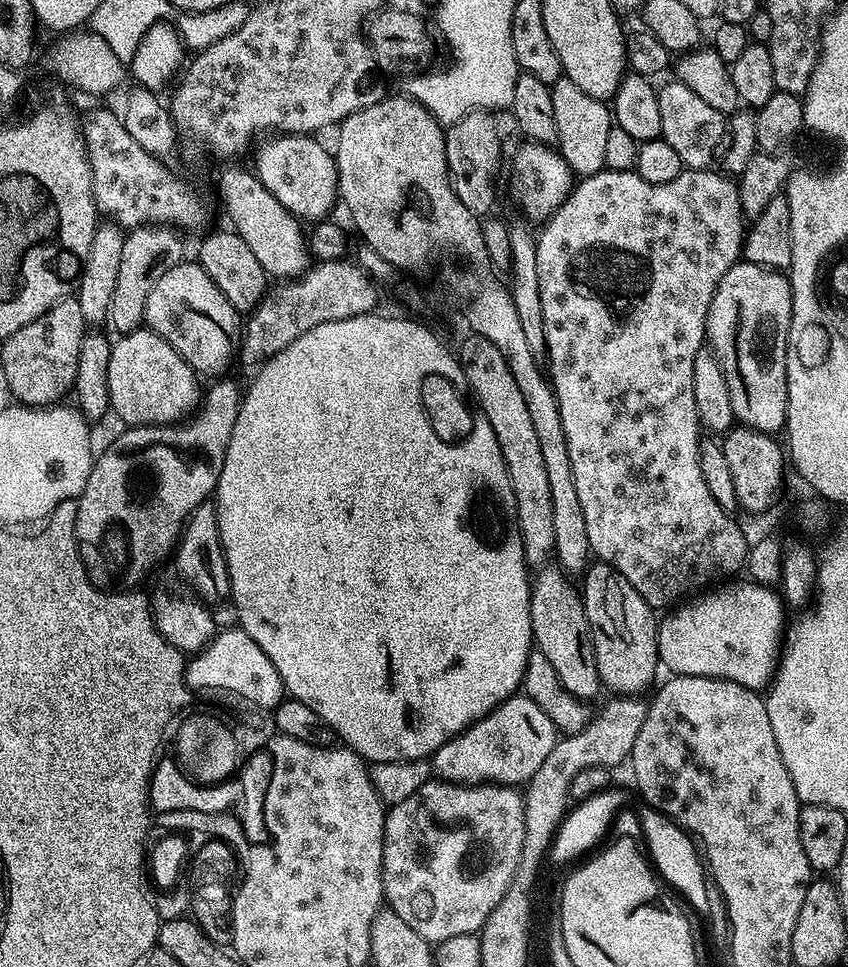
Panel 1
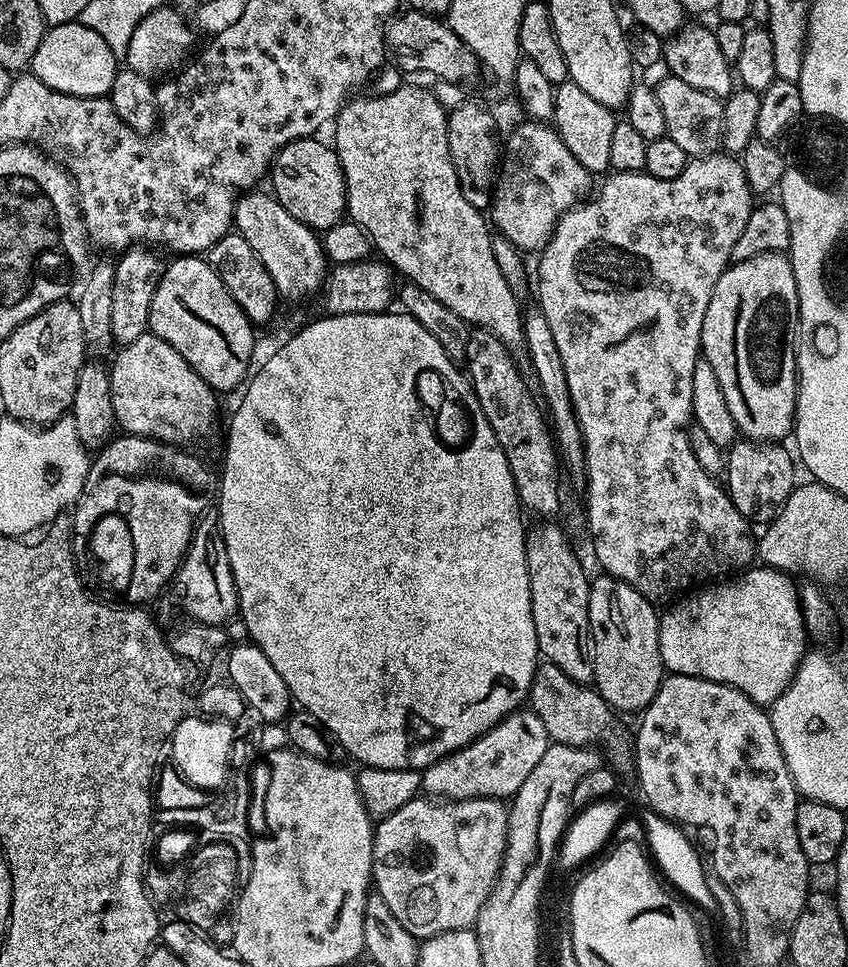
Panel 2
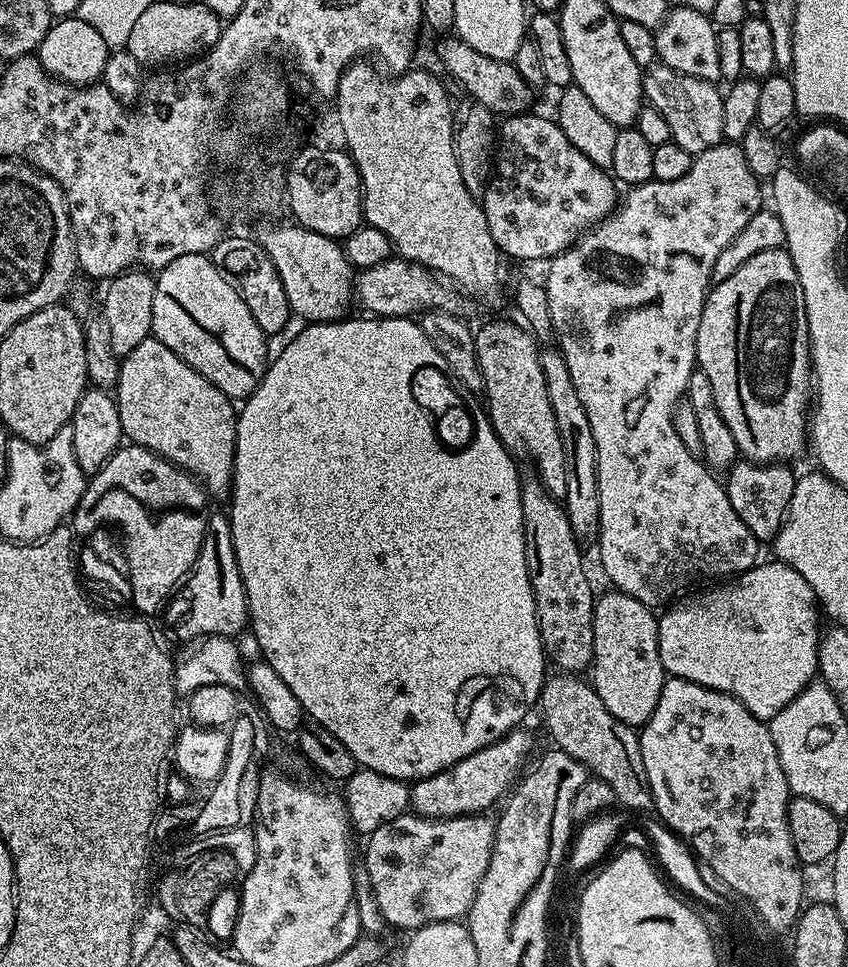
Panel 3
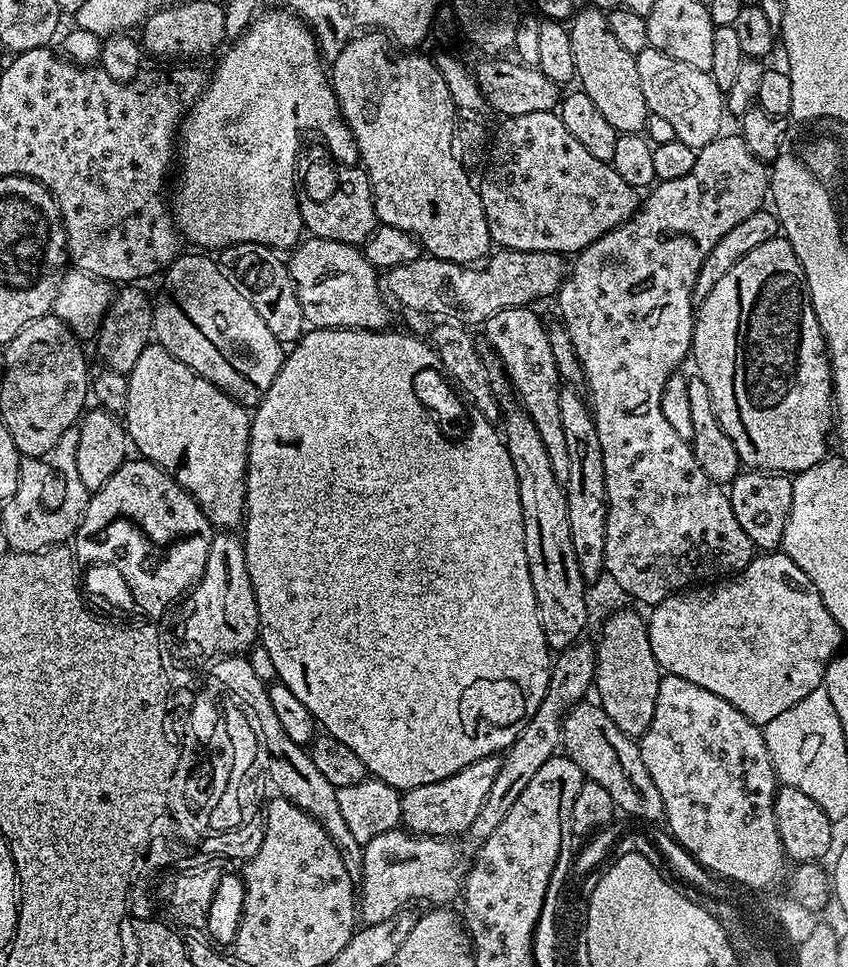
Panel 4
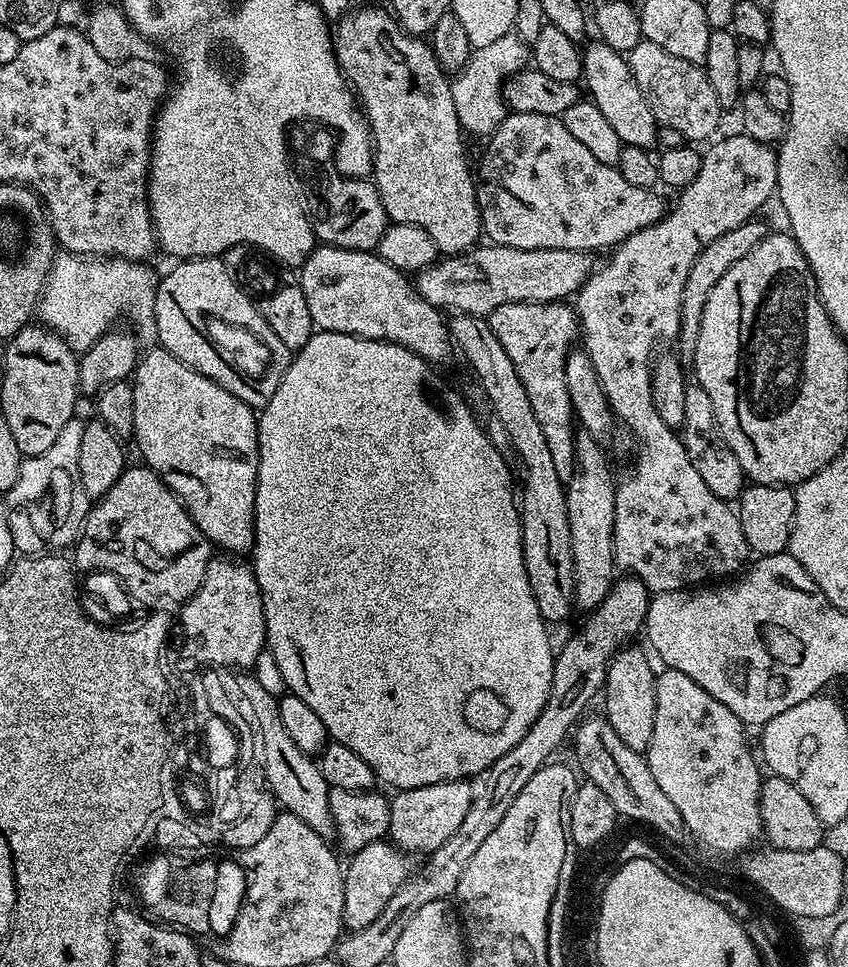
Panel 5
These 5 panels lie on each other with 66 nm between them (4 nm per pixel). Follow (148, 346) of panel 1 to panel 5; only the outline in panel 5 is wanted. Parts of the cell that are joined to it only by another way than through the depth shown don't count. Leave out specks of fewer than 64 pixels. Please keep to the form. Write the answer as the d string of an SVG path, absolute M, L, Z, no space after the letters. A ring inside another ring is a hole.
M153 346L148 353L141 355L136 361L136 370L130 377L132 393L134 394L134 430L132 436L136 440L136 448L140 451L140 456L145 465L166 482L166 486L184 504L184 509L190 514L190 518L200 527L202 534L217 549L225 548L225 553L240 554L247 553L251 549L253 542L256 541L256 531L254 530L254 502L256 501L256 479L258 478L258 416L257 413L242 398L234 398L222 386L215 384L210 378L198 374L190 366L178 362L164 348Z

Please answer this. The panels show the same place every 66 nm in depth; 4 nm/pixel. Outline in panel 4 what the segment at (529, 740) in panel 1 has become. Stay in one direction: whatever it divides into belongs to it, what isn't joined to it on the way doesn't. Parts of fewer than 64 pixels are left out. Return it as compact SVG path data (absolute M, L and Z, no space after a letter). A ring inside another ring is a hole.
M499 755L487 756L458 770L458 774L450 774L450 778L442 778L442 782L430 782L430 786L418 786L403 793L400 798L403 827L417 836L452 838L457 835L455 832L467 833L474 818L478 818L478 810L482 810L482 802L486 802L486 794L490 794L490 786L494 786L500 761Z

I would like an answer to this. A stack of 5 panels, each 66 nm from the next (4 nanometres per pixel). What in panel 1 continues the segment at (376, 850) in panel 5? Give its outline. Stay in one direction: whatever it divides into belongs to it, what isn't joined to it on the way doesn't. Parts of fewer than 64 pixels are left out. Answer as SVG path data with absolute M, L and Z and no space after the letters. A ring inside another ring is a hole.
M433 778L418 791L410 794L401 804L391 805L384 818L384 898L387 907L416 930L422 938L439 946L446 938L458 938L460 934L476 934L488 921L488 915L502 902L506 890L512 885L516 870L520 866L520 855L524 845L524 795L519 787L511 784L453 784L447 780Z

